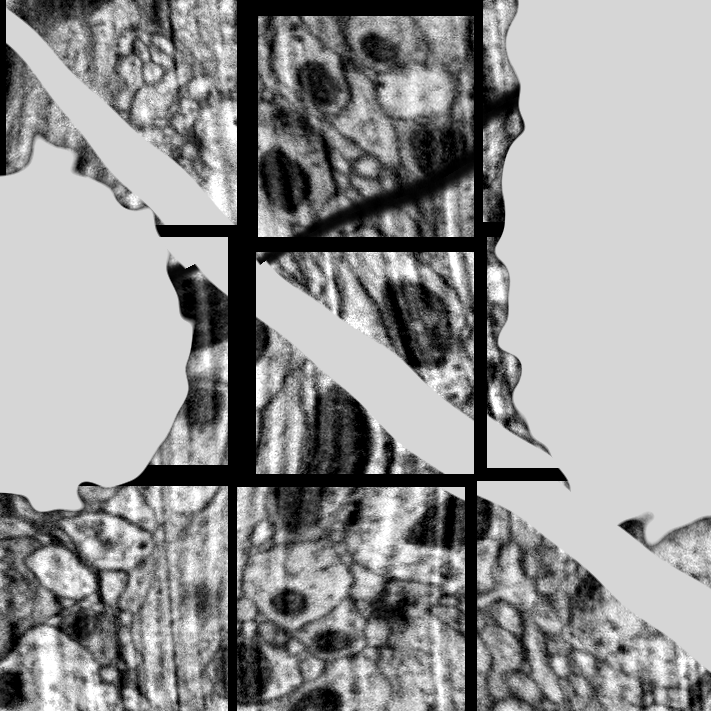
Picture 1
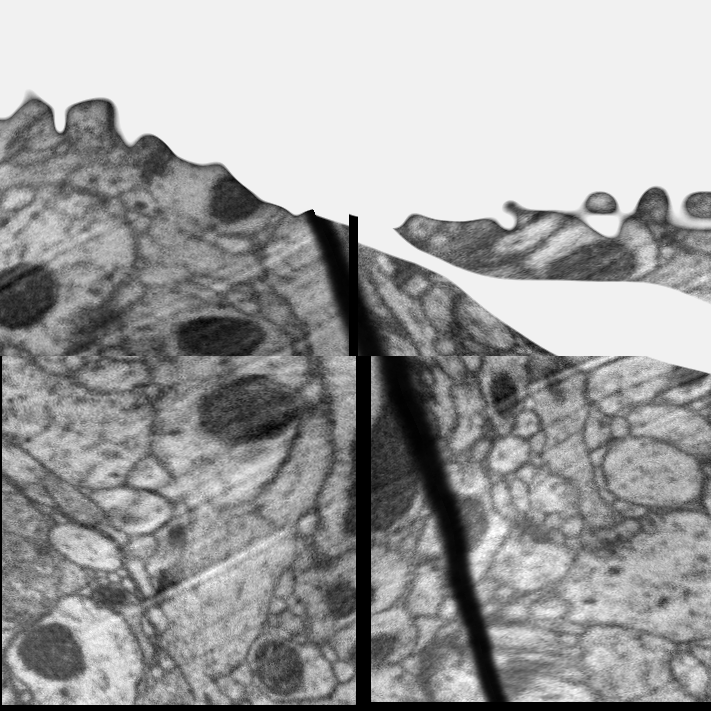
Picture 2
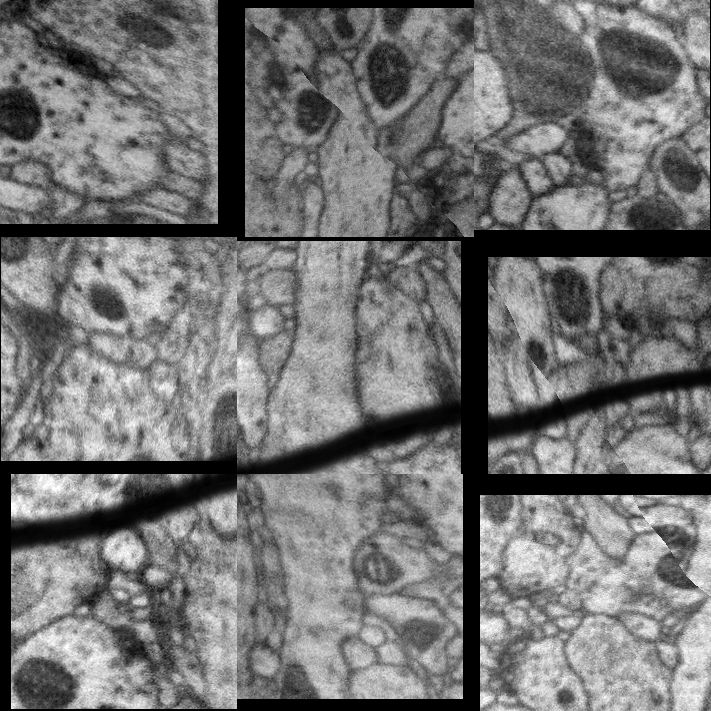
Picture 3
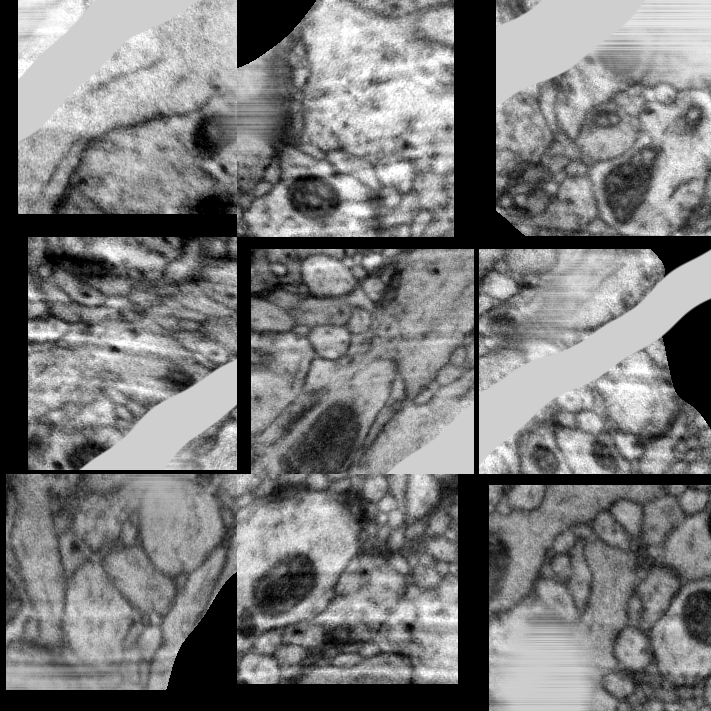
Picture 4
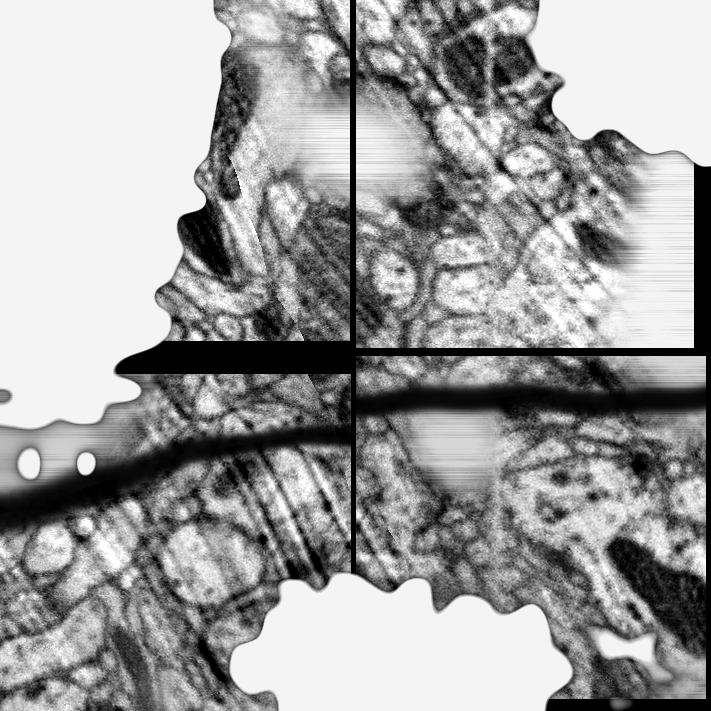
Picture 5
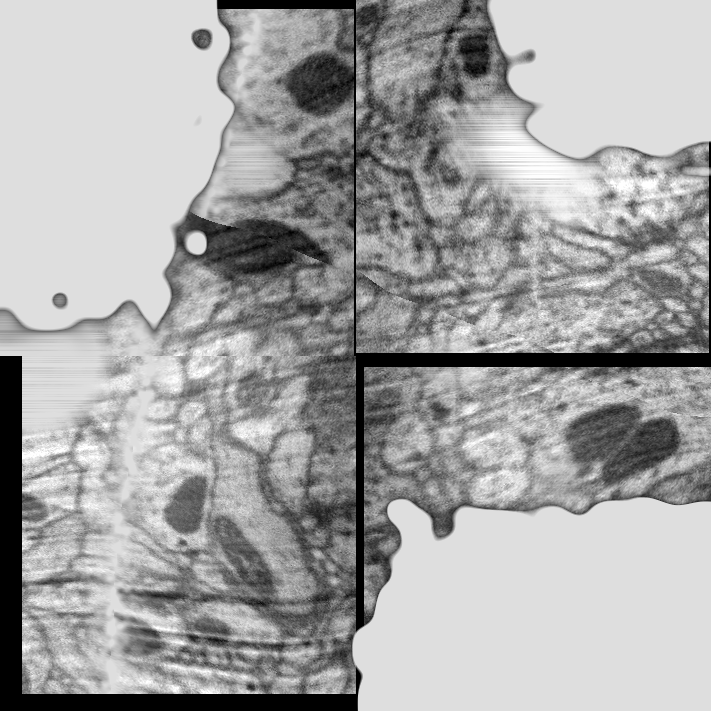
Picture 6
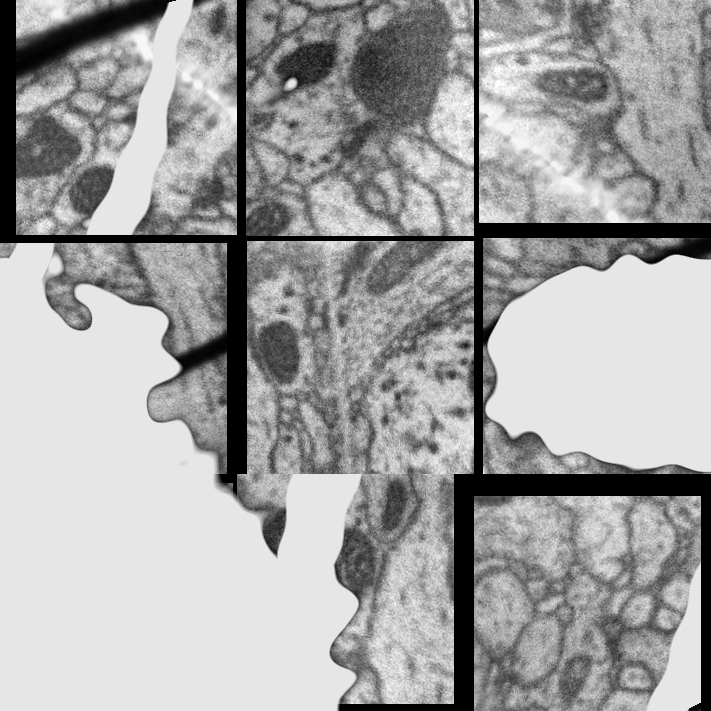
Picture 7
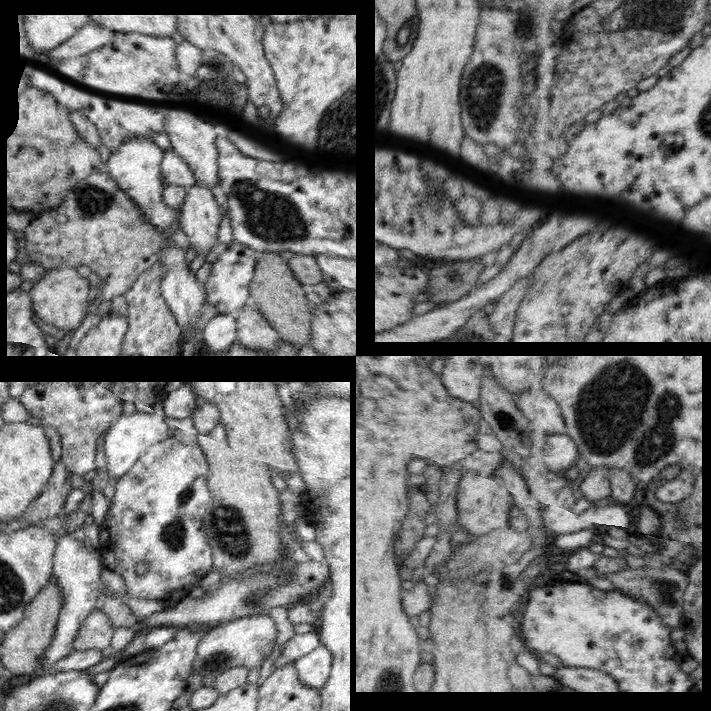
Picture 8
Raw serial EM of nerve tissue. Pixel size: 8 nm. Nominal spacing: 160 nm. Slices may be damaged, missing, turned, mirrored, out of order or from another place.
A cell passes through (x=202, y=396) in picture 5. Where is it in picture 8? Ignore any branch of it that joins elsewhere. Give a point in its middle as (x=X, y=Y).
(x=218, y=334)

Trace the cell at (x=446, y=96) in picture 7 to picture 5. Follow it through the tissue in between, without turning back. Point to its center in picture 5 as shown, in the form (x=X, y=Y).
(x=202, y=562)

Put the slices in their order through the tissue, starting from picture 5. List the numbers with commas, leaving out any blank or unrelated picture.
5, 6, 8, 7, 3, 4, 2, 1

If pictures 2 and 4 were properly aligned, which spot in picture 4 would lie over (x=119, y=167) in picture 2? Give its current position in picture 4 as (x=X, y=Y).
(x=57, y=307)

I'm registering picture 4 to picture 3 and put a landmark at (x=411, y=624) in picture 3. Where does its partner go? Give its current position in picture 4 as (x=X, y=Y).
(x=616, y=467)

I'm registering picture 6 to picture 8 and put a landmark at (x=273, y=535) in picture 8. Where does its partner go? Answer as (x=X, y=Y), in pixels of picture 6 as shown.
(x=275, y=544)

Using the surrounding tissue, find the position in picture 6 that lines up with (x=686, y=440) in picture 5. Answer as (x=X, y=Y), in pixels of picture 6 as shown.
(x=696, y=259)

